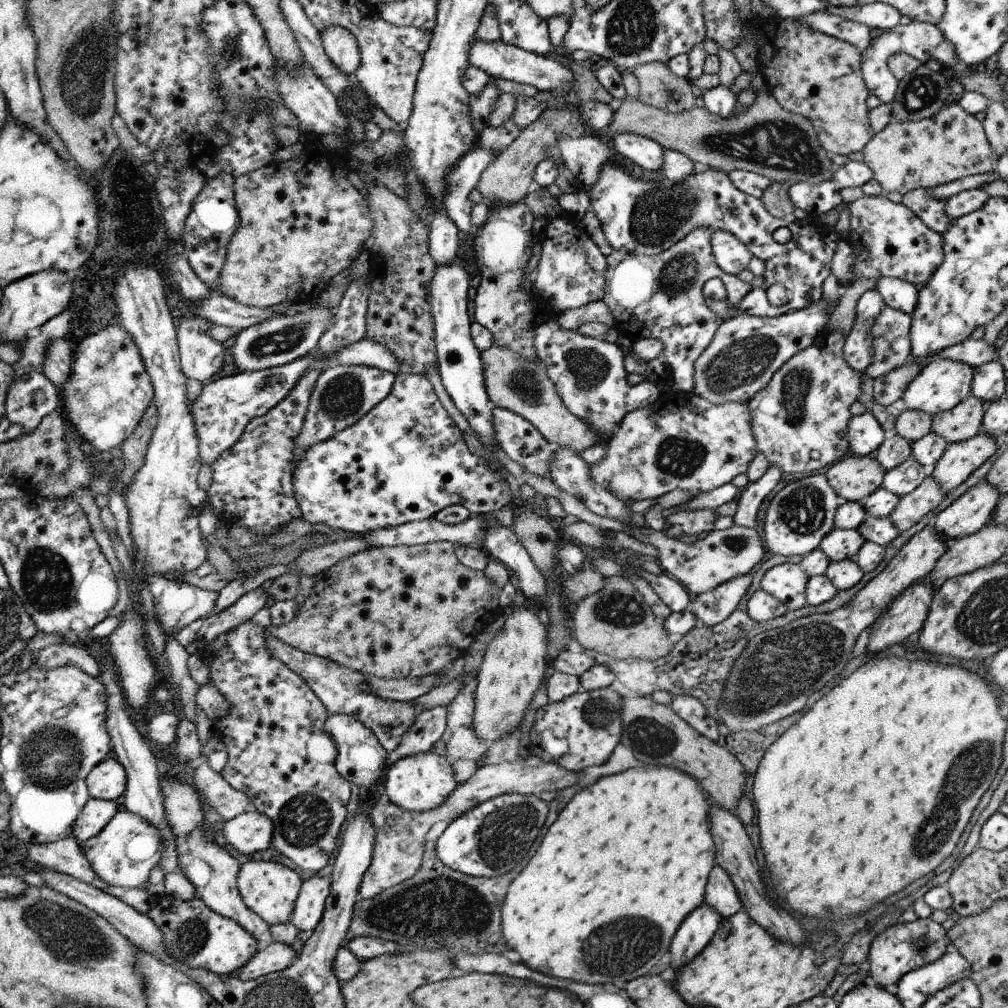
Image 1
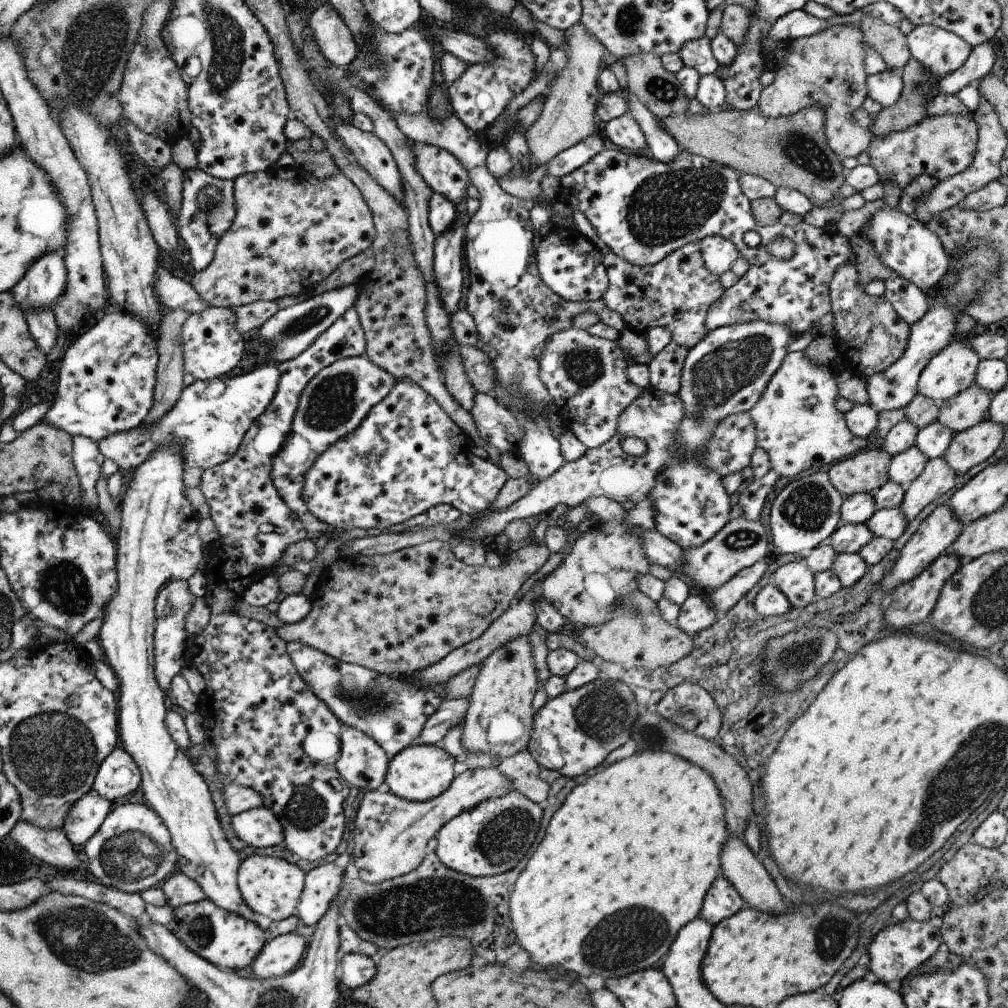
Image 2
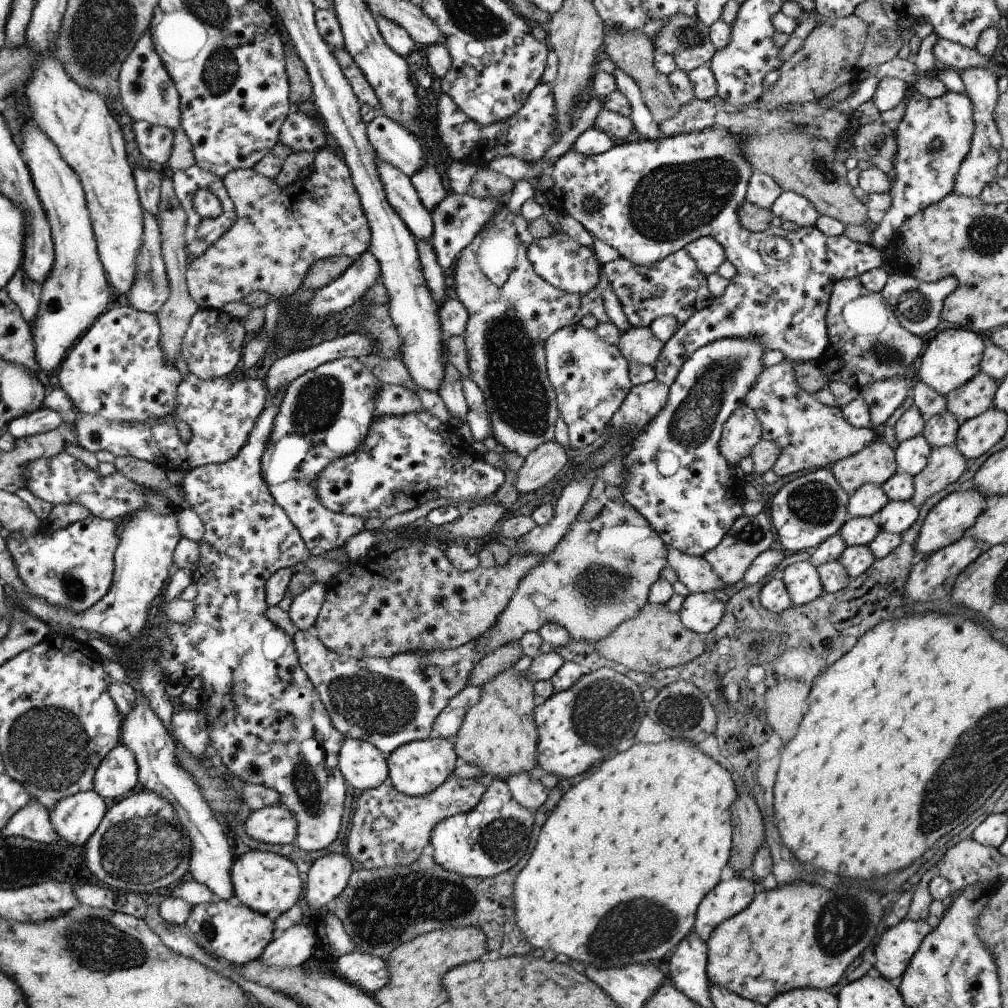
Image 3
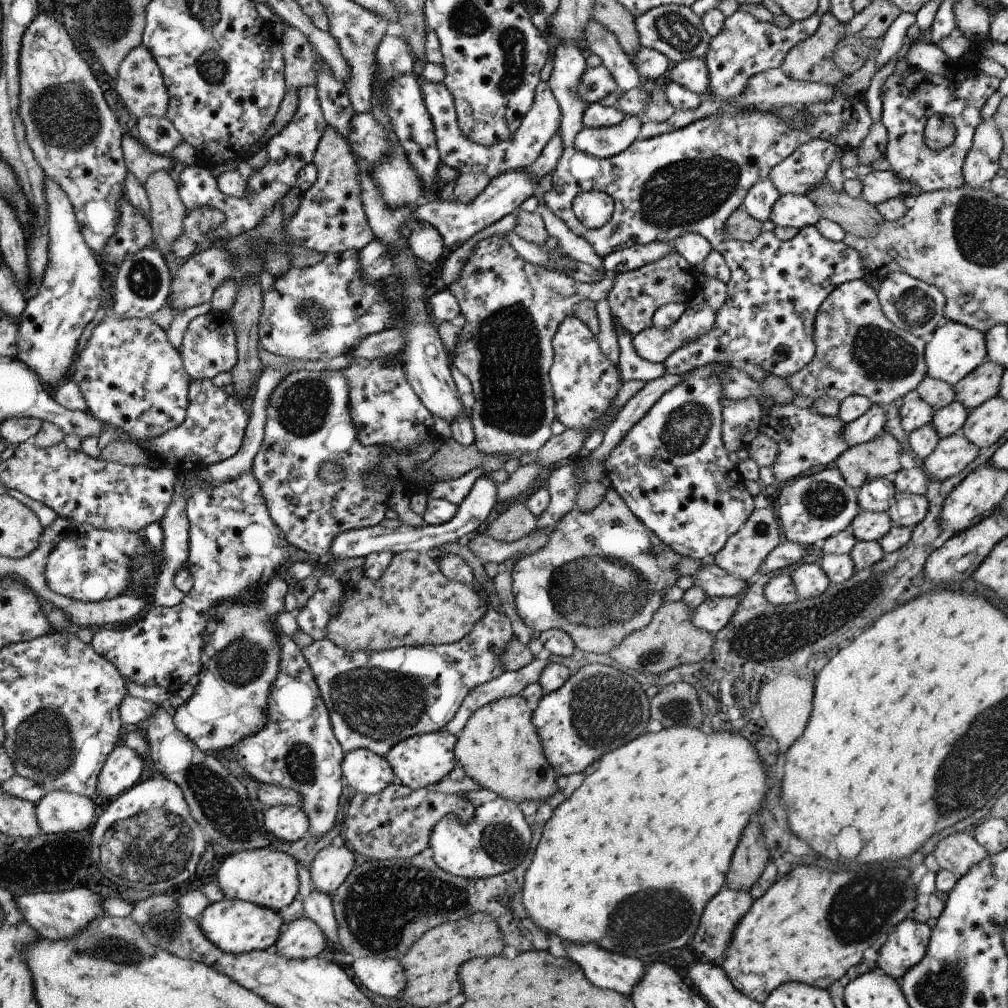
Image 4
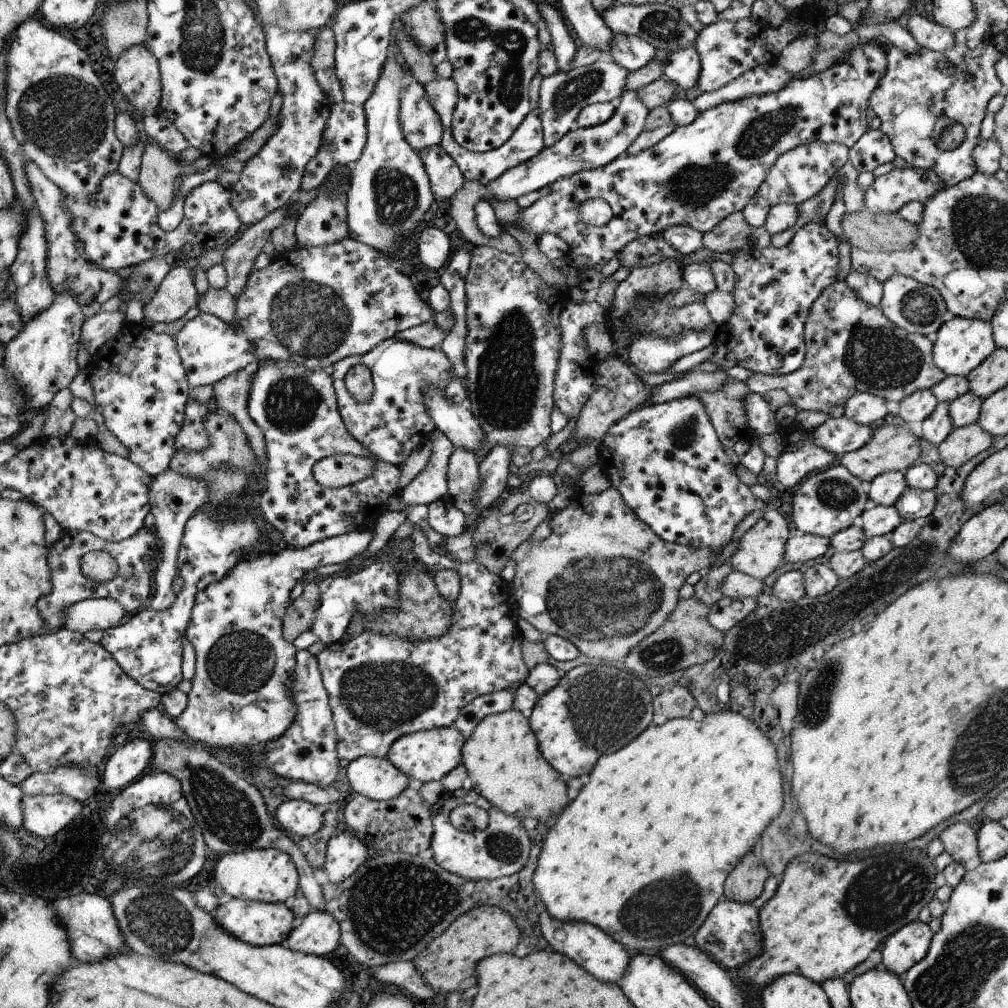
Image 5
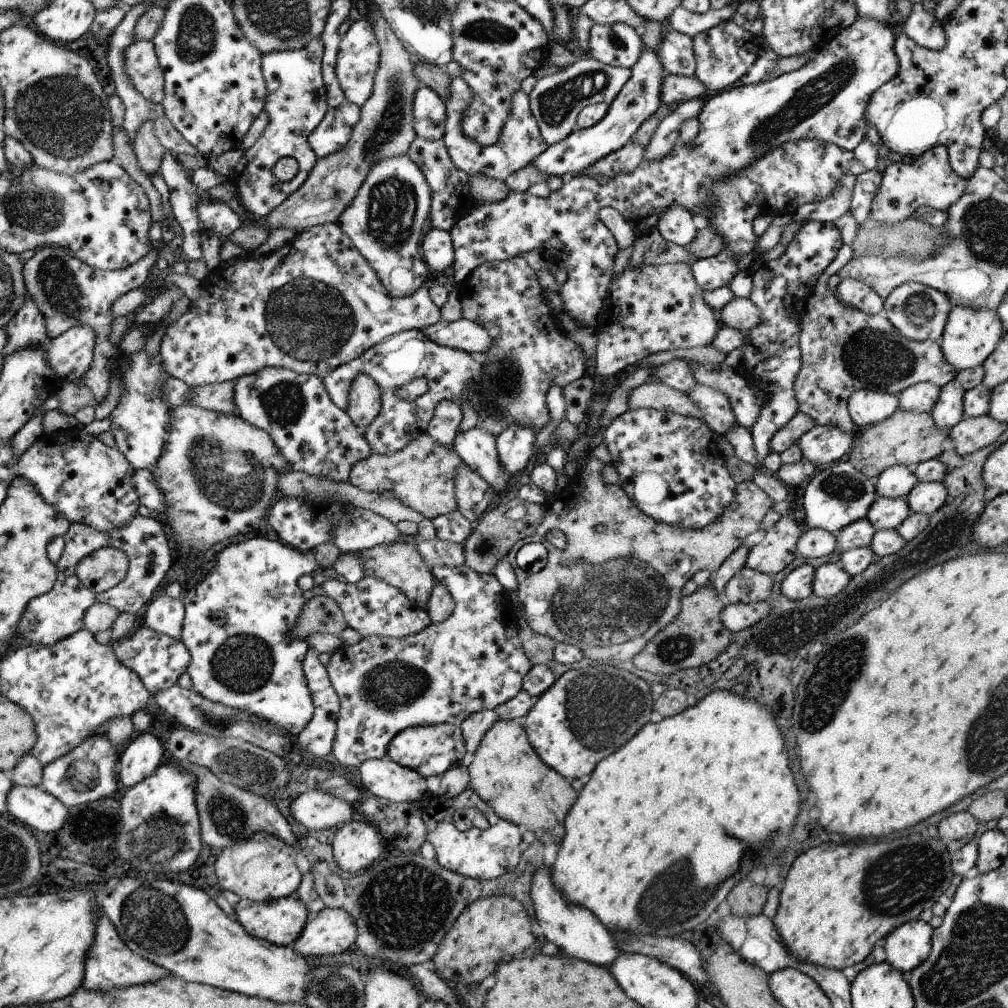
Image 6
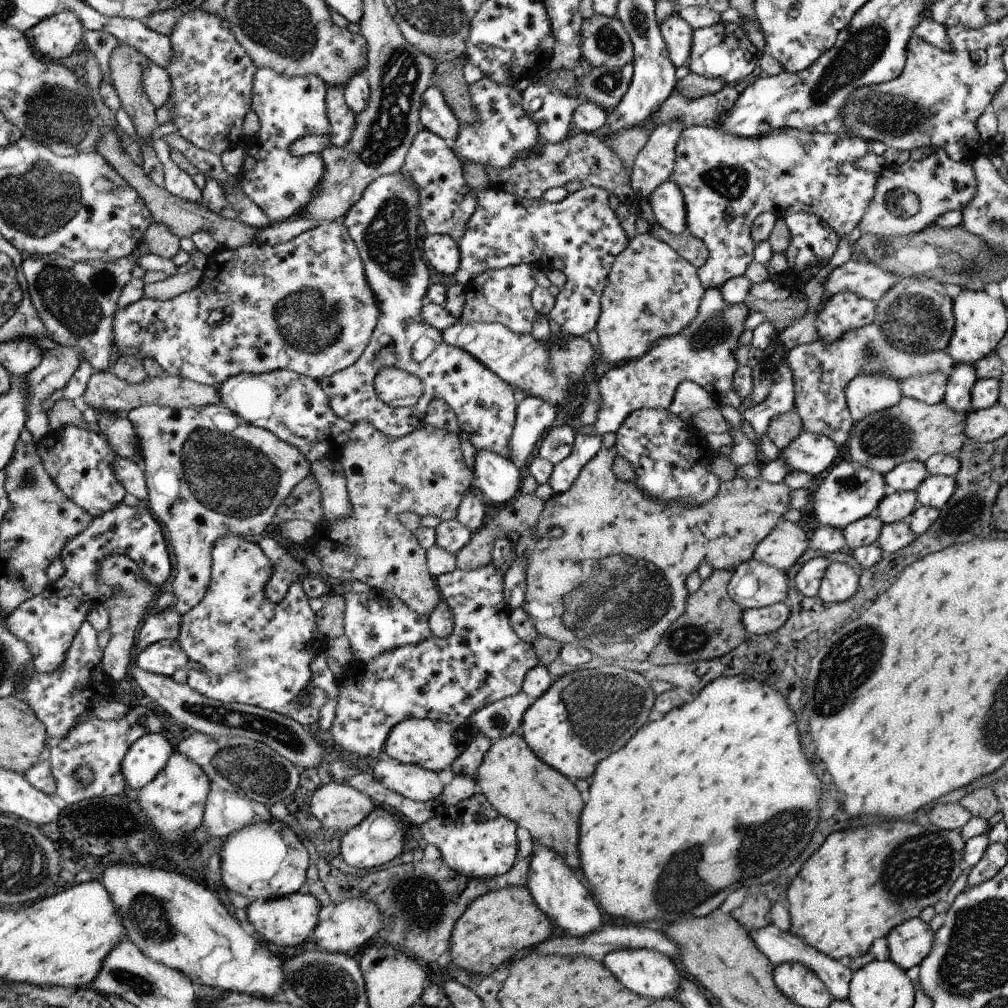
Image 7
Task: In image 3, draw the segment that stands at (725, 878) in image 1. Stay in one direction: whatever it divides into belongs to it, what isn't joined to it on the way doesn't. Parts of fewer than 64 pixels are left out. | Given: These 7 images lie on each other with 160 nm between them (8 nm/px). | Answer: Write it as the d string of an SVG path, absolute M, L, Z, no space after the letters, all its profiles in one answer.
M744 875L735 876L729 881L720 881L700 903L693 931L707 944L719 924L750 906L756 892L757 885Z

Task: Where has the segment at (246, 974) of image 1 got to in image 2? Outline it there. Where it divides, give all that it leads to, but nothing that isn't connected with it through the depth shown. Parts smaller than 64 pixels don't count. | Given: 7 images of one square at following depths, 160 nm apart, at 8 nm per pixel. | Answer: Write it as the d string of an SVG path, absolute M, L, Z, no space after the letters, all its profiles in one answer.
M291 932L274 937L255 958L253 973L260 979L284 976L302 965L306 940Z

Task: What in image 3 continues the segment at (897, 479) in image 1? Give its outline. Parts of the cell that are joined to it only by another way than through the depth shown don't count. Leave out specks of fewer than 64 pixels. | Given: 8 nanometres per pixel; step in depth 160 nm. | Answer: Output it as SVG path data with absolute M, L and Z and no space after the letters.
M922 433L899 443L895 449L897 472L915 477L927 465L931 449Z

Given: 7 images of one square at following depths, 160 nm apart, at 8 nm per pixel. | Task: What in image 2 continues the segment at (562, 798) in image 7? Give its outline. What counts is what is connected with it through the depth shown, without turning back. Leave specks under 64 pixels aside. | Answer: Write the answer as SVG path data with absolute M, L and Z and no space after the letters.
M529 636L516 637L496 649L481 665L461 724L466 755L491 756L499 761L514 756L529 745L534 724L533 698L540 687Z

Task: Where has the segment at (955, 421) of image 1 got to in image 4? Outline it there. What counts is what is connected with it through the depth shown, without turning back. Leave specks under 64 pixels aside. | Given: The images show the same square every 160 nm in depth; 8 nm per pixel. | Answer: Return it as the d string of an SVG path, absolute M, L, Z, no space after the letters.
M986 360L953 386L955 401L960 402L967 411L976 409L999 395L1003 373L1004 369L1000 364Z

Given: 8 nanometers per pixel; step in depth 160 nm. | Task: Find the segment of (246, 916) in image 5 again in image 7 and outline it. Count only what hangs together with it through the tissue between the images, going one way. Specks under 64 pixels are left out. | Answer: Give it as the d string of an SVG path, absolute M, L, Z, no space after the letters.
M293 893L274 900L256 900L246 908L249 922L252 922L257 936L264 941L272 942L280 948L300 946L308 934L315 932L318 924L320 904L312 894Z

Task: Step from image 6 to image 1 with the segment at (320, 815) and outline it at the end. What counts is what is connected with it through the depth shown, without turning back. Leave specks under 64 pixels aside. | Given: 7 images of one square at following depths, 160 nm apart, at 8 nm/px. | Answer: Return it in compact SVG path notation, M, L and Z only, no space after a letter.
M256 808L225 821L226 843L242 854L254 854L270 848L274 842L274 823Z

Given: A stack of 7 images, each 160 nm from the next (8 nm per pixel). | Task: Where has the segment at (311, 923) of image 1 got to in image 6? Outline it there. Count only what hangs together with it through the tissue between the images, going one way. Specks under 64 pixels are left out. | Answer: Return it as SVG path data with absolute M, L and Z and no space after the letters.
M361 818L350 820L337 830L332 842L334 860L346 872L358 872L370 866L384 852L384 836Z

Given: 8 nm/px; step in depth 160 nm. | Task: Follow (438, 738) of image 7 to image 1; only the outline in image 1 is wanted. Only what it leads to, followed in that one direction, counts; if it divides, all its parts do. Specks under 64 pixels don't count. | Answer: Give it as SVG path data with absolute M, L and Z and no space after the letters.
M431 751L405 756L386 768L380 784L381 791L386 791L389 800L406 812L432 810L435 806L440 806L456 788L457 782L454 781L451 764L452 761L448 757Z

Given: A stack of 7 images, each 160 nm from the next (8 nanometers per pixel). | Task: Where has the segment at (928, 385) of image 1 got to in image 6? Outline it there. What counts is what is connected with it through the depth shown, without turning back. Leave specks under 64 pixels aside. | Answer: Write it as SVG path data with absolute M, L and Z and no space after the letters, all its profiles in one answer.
M956 306L949 312L945 329L941 336L942 340L940 340L940 348L944 358L957 371L971 369L982 365L992 354L1004 332L1003 322L1000 320L996 310L974 310L974 308Z

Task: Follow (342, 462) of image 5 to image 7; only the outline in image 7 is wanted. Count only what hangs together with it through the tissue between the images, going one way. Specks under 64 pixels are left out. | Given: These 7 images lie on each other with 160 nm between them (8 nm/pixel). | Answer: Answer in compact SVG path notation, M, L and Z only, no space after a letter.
M360 421L350 430L348 444L344 444L344 452L339 460L347 482L352 514L348 516L348 520L344 518L336 524L320 526L320 532L315 534L307 546L314 546L324 534L328 537L328 558L323 570L328 576L341 581L359 581L369 588L392 592L410 610L429 616L438 606L441 594L435 578L429 575L424 548L420 546L416 536L400 523L398 515L411 512L421 518L437 517L442 521L455 519L464 494L474 485L472 468L466 465L458 435L424 424L422 428L416 428L415 432L402 438L388 438L369 421Z

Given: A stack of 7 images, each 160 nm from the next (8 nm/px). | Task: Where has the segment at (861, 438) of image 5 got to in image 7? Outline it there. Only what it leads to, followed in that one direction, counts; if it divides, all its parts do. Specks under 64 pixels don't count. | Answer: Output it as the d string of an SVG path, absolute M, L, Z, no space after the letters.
M803 431L788 448L780 451L780 457L788 462L791 472L804 472L815 477L834 465L838 450L838 444L832 442L832 438Z

